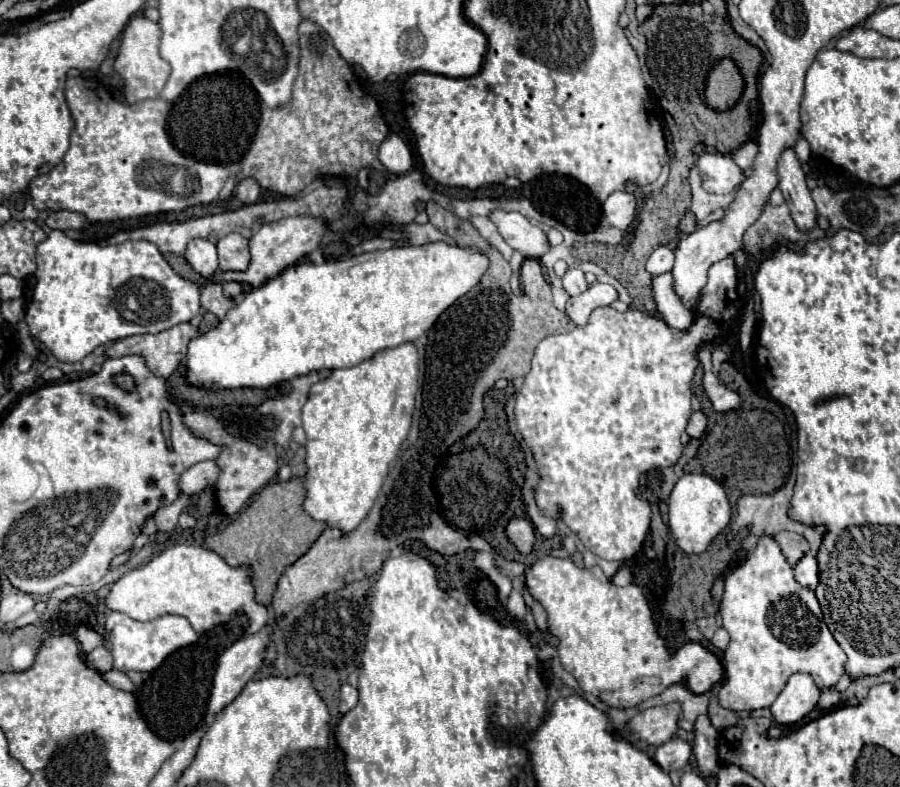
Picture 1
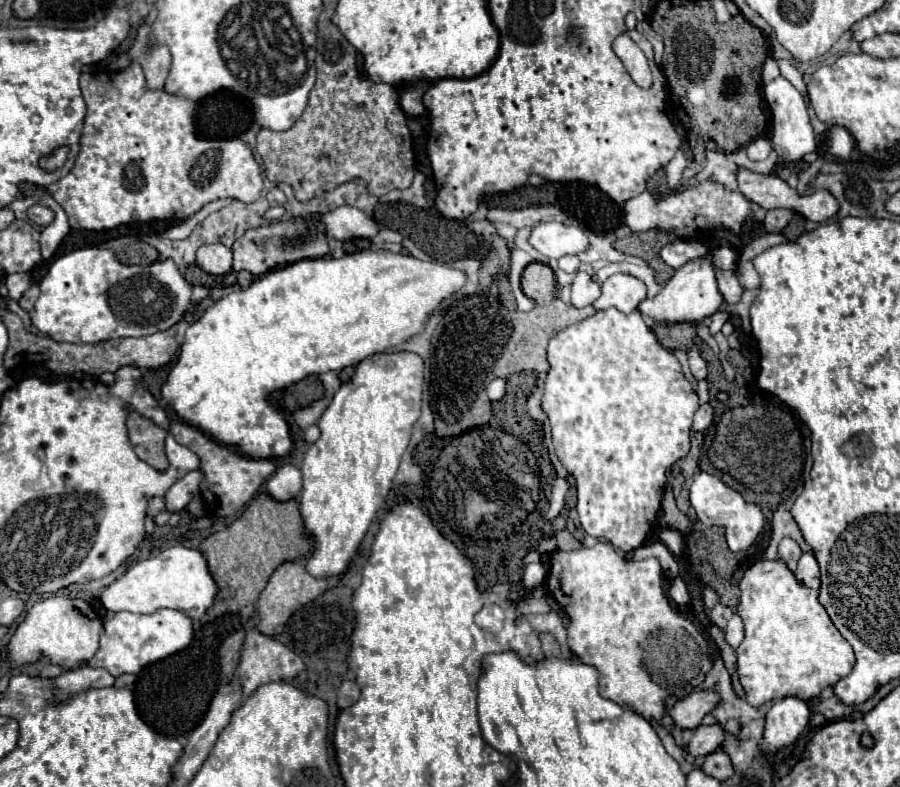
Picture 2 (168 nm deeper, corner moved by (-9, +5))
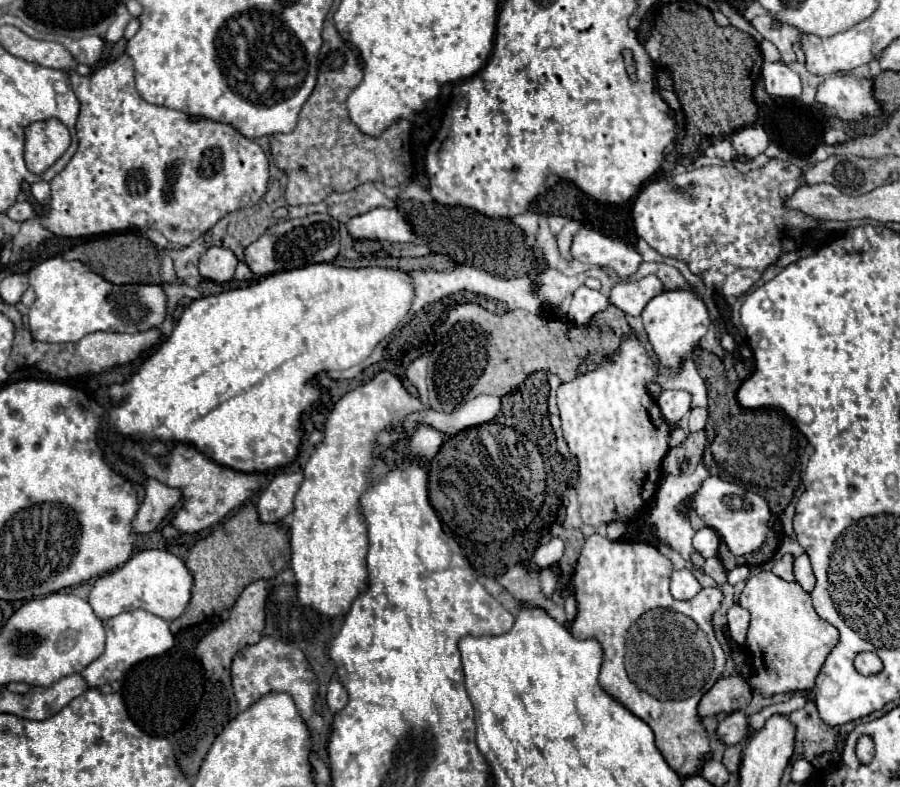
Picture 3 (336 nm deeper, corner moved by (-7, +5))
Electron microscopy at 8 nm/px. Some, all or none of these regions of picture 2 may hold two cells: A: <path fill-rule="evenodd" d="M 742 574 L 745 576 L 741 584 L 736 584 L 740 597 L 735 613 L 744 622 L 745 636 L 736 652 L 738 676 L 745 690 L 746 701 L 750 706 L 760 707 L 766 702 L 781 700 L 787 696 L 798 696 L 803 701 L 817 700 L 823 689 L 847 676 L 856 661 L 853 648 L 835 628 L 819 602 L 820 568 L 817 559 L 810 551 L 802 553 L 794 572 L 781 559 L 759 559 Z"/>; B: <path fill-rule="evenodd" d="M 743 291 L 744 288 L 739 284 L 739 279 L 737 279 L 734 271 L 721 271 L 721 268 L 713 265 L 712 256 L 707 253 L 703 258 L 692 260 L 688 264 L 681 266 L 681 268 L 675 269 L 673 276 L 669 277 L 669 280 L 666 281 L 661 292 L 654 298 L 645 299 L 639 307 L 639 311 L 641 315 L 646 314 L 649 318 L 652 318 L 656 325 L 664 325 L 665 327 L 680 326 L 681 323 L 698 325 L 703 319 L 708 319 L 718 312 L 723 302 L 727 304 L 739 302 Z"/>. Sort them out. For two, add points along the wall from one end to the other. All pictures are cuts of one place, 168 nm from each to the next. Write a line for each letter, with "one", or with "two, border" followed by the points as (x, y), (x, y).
A: two, border (794, 572), (793, 574), (801, 583), (817, 591)
B: two, border (713, 265), (716, 285), (724, 301)

